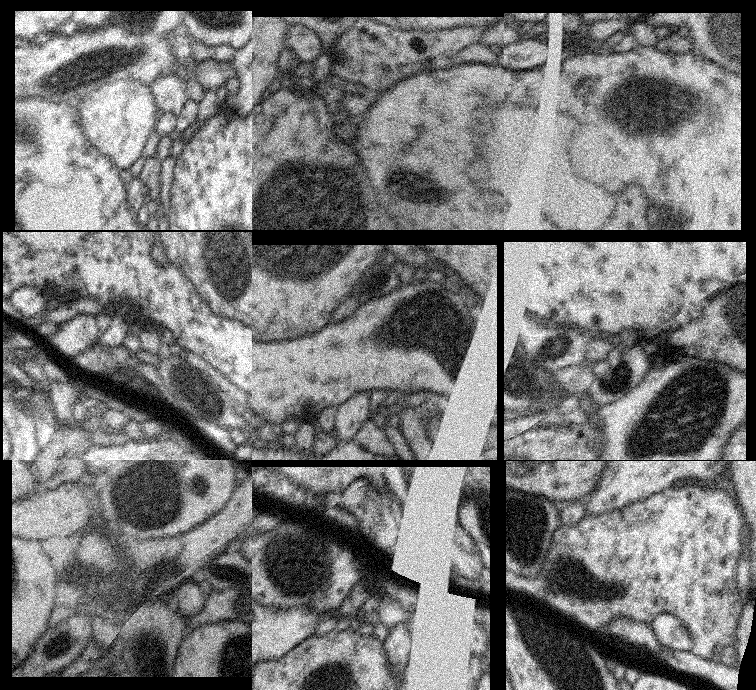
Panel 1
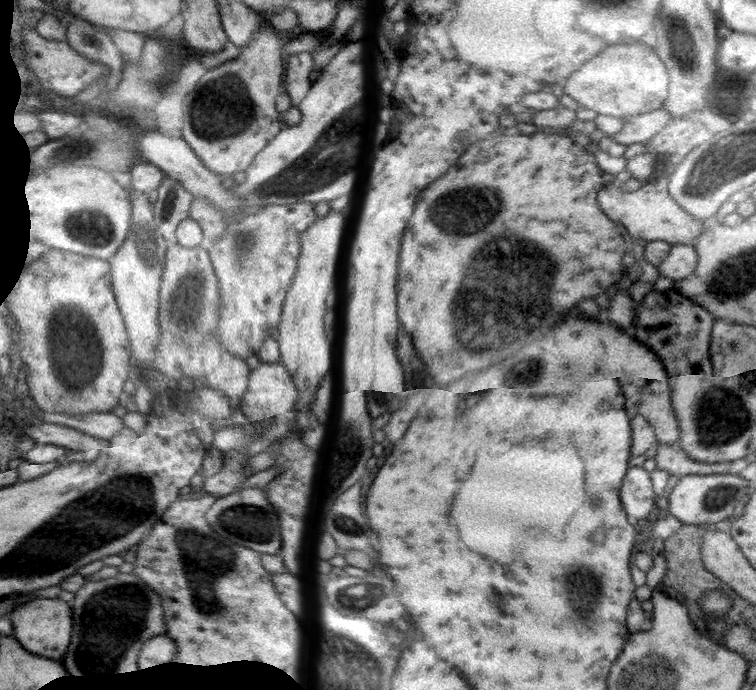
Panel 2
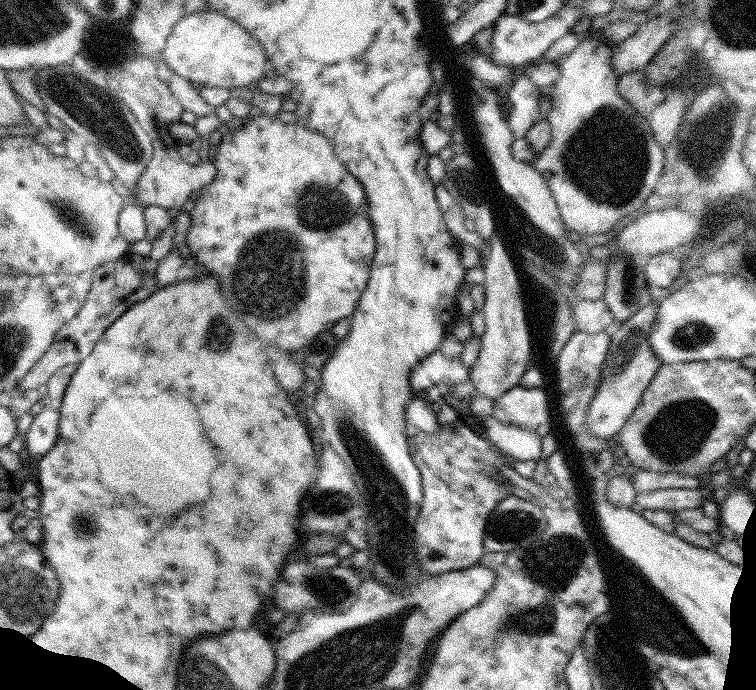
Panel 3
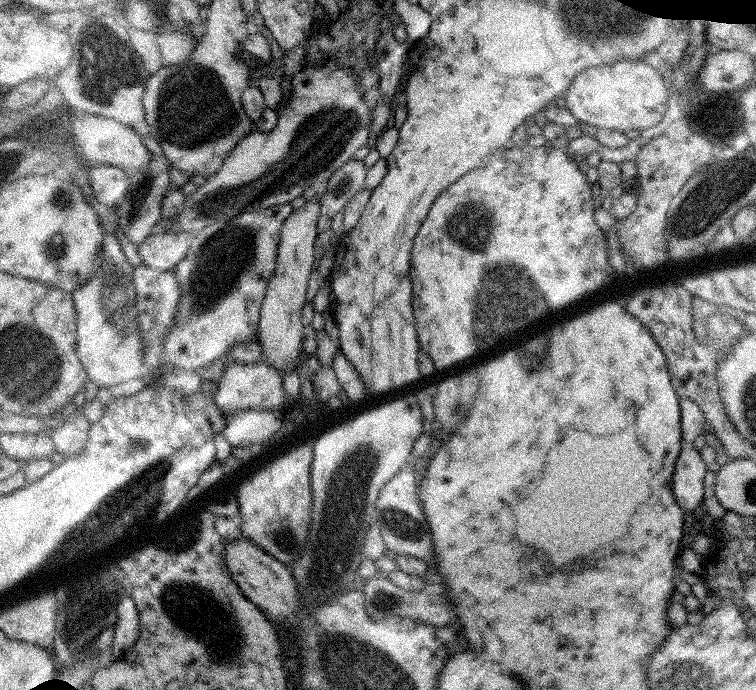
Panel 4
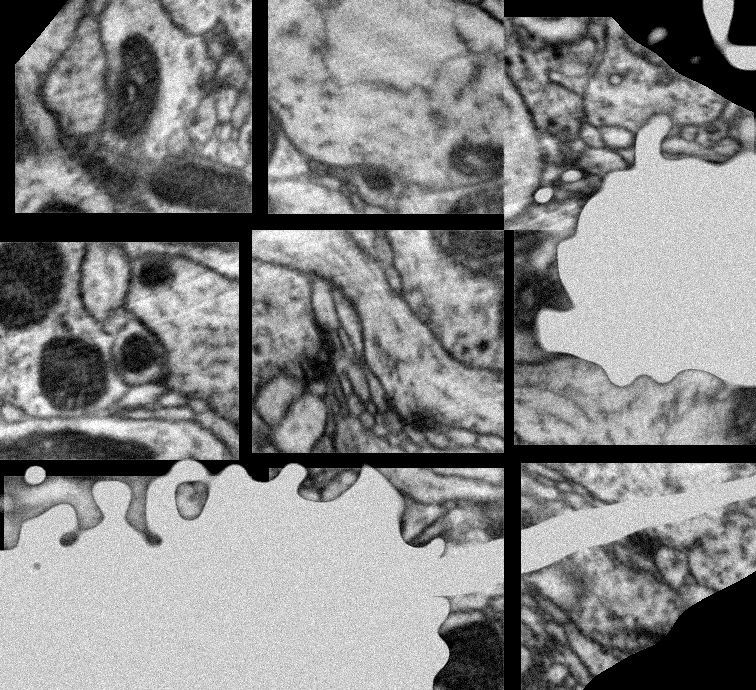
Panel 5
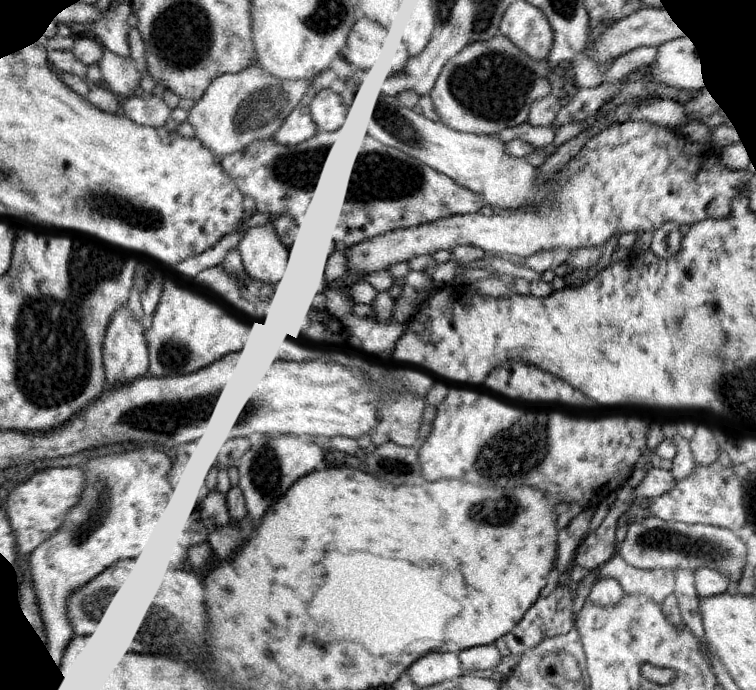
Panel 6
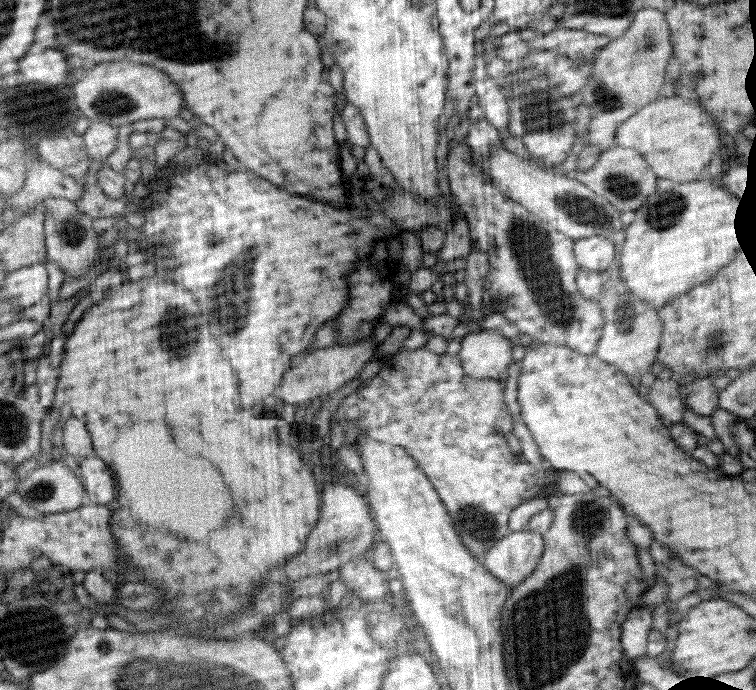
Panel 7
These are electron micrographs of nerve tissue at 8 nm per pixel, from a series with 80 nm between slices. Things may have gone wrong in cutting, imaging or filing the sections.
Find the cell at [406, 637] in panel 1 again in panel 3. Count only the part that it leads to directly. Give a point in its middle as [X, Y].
[646, 482]

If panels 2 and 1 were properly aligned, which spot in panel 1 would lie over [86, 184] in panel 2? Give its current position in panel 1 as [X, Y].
[194, 664]

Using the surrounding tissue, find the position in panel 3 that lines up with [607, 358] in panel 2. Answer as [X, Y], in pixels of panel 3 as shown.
[164, 319]

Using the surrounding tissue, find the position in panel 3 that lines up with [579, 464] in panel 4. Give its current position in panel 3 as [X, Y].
[154, 422]

